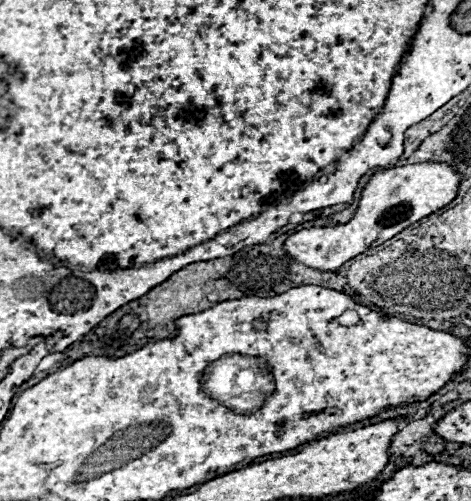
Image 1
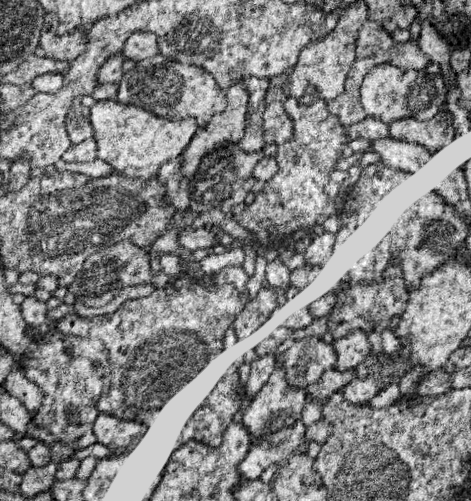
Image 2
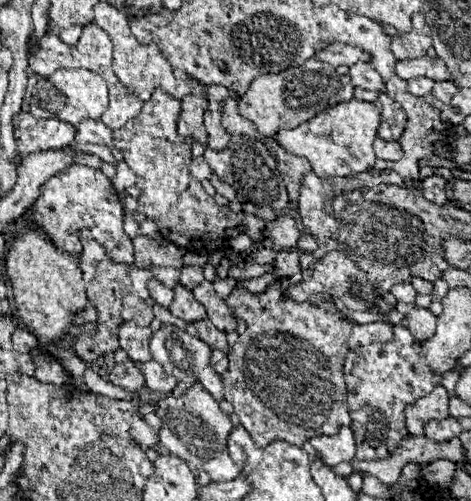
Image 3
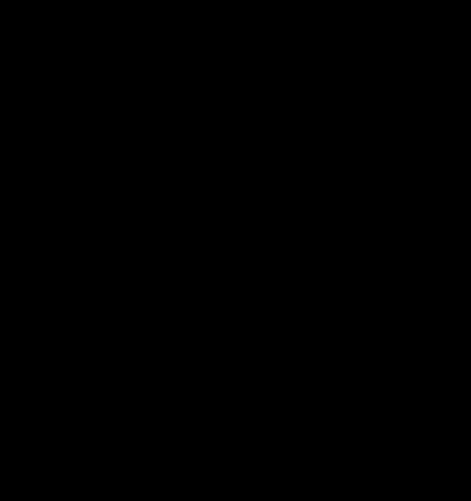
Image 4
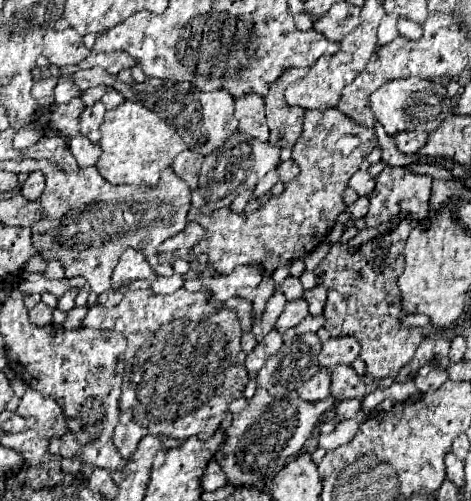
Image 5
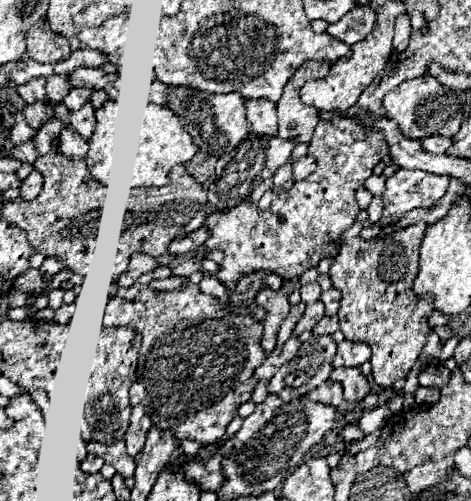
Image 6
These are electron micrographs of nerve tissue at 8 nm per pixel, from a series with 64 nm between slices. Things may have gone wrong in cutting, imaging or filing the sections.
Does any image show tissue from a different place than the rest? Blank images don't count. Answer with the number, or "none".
1

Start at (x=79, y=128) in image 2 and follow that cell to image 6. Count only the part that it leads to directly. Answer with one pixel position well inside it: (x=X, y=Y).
(x=83, y=121)

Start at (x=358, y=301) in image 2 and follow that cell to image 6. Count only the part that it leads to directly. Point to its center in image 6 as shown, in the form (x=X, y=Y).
(x=375, y=279)

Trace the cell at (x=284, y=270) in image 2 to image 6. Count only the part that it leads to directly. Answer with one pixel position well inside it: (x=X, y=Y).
(x=310, y=294)

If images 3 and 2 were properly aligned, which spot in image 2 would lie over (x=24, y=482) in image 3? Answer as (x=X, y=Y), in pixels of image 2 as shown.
(x=454, y=489)

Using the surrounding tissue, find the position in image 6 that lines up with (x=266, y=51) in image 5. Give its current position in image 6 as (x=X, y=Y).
(x=283, y=53)

